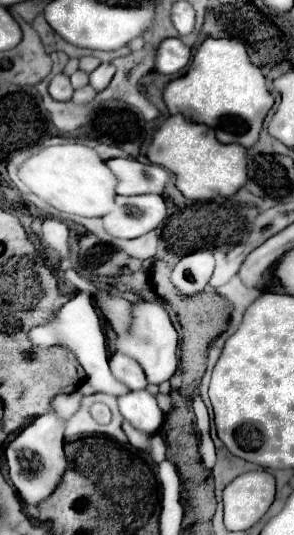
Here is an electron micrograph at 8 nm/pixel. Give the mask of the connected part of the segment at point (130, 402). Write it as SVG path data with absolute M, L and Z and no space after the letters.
M131 391L119 397L119 411L127 421L163 421L165 415L149 391Z

